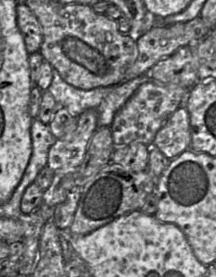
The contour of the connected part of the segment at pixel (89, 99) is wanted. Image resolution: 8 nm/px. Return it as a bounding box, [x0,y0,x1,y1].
[47,68,151,127]

